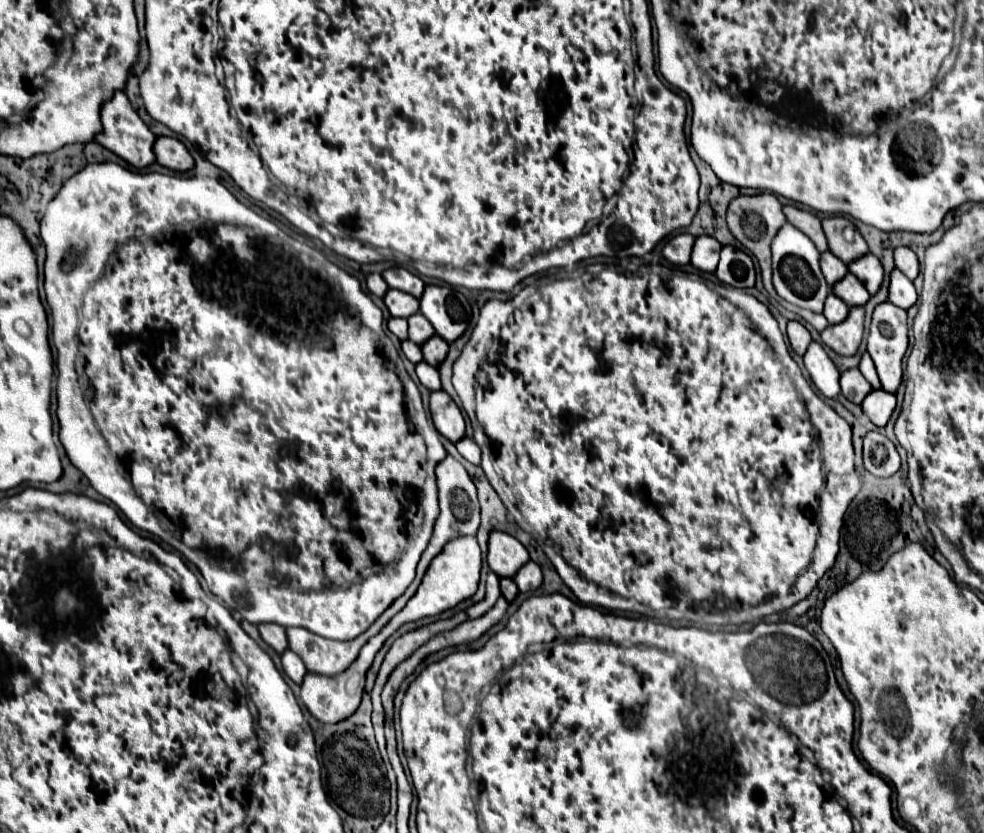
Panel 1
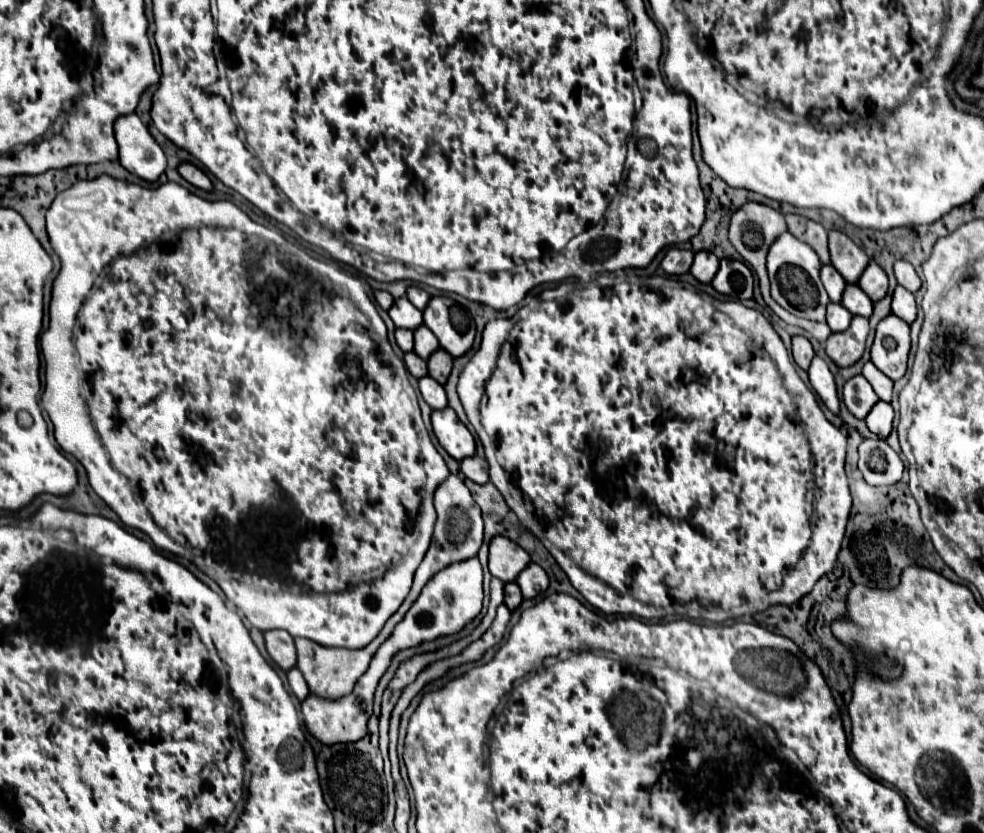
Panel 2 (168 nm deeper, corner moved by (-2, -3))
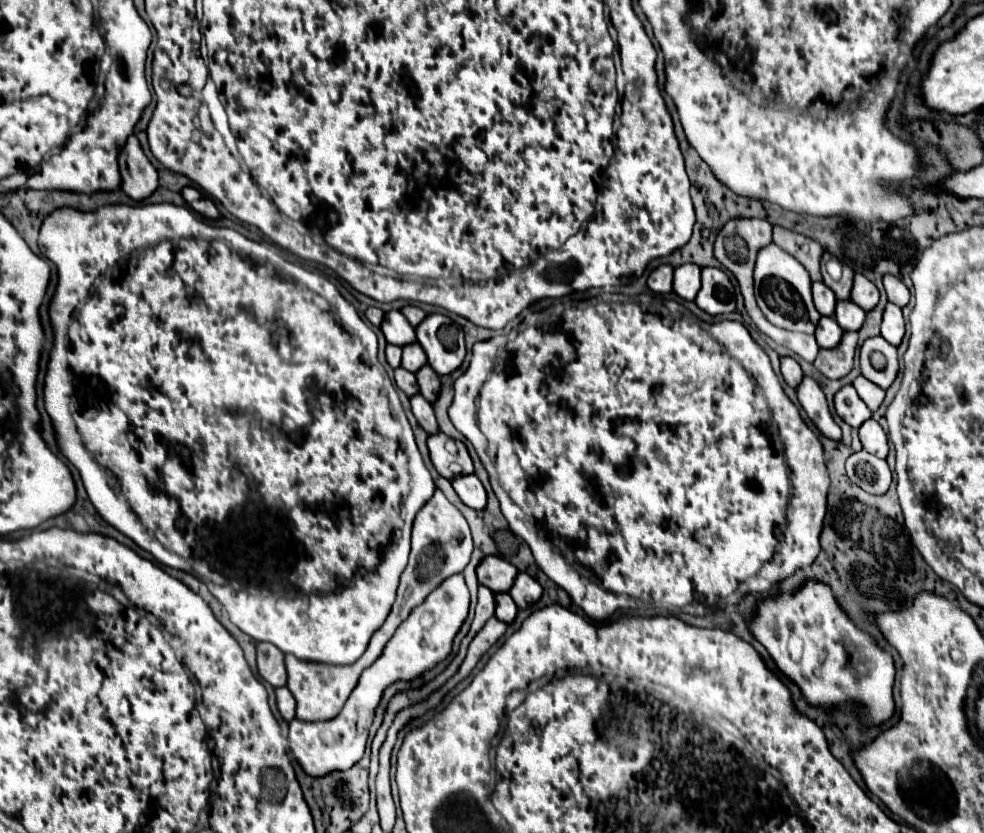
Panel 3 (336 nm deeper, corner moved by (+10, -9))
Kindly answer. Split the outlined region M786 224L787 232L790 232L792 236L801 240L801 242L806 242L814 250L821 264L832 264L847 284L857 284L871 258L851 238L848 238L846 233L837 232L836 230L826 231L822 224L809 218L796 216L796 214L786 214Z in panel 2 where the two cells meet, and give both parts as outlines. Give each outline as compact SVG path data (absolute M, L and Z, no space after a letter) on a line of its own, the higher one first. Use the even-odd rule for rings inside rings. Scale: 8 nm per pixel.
M786 214L787 232L806 242L814 250L823 265L831 264L828 231L822 224L796 214Z
M828 231L831 264L847 284L857 284L871 258L846 233Z

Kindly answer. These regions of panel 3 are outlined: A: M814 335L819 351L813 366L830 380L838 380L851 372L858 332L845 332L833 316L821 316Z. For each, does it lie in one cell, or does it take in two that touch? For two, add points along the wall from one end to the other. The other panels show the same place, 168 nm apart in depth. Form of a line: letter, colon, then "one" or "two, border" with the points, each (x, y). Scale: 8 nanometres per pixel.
A: two, border (844, 330), (837, 344), (833, 347), (819, 349)

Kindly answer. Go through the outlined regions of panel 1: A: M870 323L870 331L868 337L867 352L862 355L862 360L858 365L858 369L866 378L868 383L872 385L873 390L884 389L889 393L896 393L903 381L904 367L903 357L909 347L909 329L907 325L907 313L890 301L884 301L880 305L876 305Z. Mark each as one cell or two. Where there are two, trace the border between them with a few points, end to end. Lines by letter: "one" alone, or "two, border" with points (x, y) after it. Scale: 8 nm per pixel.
A: two, border (867, 351), (873, 360), (881, 387)

